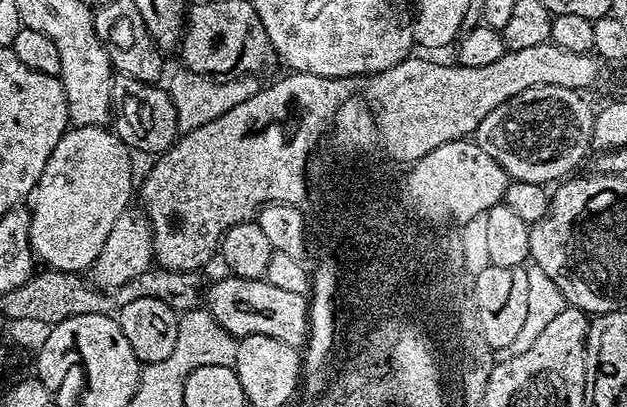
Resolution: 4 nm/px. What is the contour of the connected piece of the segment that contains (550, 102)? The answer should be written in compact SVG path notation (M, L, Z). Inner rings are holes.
M531 87L489 111L475 128L473 140L497 161L511 181L544 187L562 182L578 170L575 168L591 149L596 110L583 97L580 90L569 87Z

